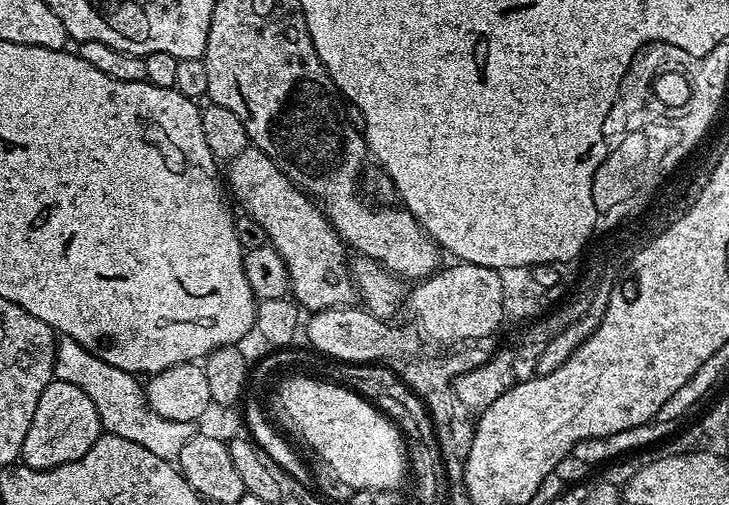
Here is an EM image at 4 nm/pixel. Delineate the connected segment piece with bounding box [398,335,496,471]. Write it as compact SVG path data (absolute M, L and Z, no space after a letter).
M485 336L471 341L468 345L446 358L420 358L418 360L408 360L398 371L401 378L416 394L418 394L424 407L435 426L436 438L440 446L441 460L444 463L445 471L450 469L451 463L457 463L457 467L464 467L464 457L467 455L467 448L472 444L474 428L471 423L458 424L456 420L457 412L460 412L457 398L454 395L453 383L459 375L476 369L489 360L496 351L495 339L492 336Z

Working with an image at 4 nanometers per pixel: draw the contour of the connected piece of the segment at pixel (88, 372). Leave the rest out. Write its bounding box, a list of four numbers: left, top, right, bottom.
[54,336,198,461]

